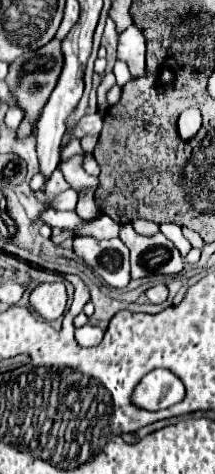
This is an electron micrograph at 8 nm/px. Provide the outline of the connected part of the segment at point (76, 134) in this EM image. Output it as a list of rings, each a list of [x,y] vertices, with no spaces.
[[[89,113],[89,115],[81,117],[81,121],[77,125],[73,125],[65,131],[61,145],[65,147],[71,139],[83,139],[85,135],[99,135],[101,127],[103,127],[103,117],[99,113]]]

